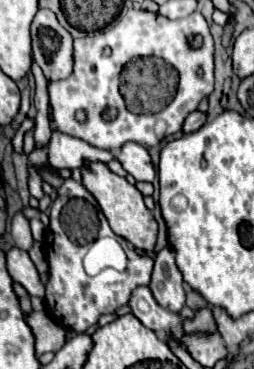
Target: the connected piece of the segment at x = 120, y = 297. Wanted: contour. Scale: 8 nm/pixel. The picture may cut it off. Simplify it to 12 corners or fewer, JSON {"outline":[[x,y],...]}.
{"outline":[[66,179],[50,207],[48,313],[84,333],[150,283],[152,257],[128,245],[124,273],[86,275],[96,199]]}

